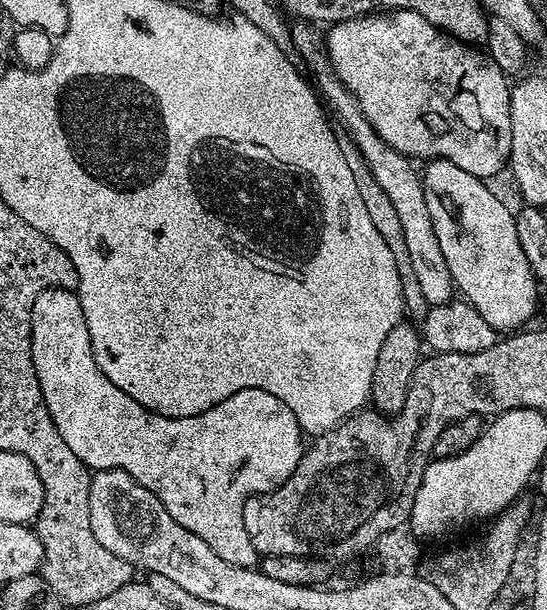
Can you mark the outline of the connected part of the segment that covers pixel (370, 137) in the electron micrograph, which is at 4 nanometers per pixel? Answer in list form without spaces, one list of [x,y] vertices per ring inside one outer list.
[[[308,23],[297,25],[300,26],[292,29],[292,41],[296,45],[296,50],[300,52],[300,61],[312,68],[312,73],[316,76],[314,85],[319,96],[323,98],[326,105],[326,100],[328,100],[329,107],[336,112],[336,117],[340,120],[339,124],[354,139],[358,151],[362,151],[374,179],[378,179],[378,187],[382,187],[382,191],[390,199],[390,204],[394,207],[394,212],[402,223],[402,235],[406,238],[406,252],[410,255],[410,263],[414,263],[414,275],[422,286],[422,295],[426,295],[429,306],[445,305],[448,301],[453,300],[454,286],[450,267],[446,267],[442,247],[439,246],[438,238],[434,235],[434,223],[430,223],[430,211],[426,208],[426,195],[421,174],[412,166],[415,164],[409,158],[394,151],[394,147],[386,144],[378,135],[378,131],[374,131],[374,127],[370,127],[370,123],[366,119],[366,115],[362,115],[358,103],[348,94],[344,84],[332,72],[332,66],[328,64],[327,52],[322,48],[321,42],[320,45],[316,42],[316,37],[312,34],[313,26]]]

